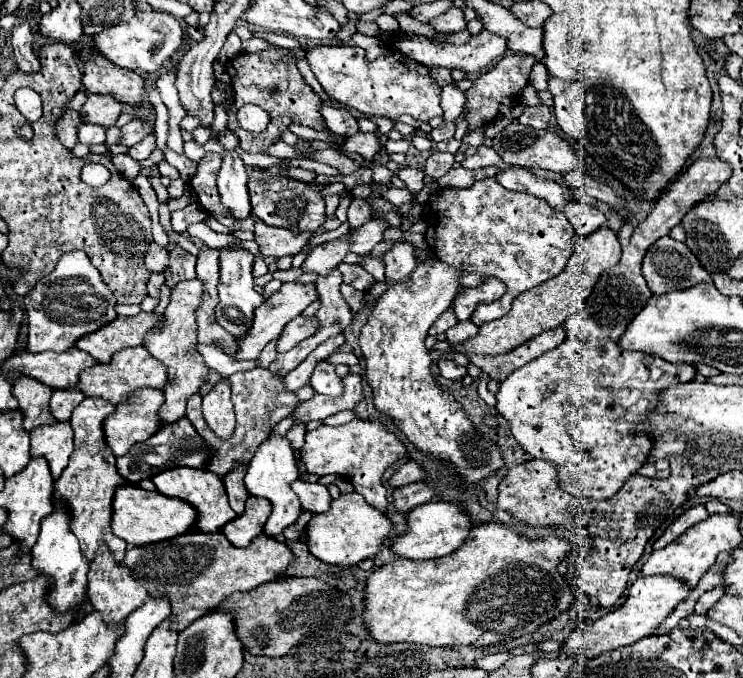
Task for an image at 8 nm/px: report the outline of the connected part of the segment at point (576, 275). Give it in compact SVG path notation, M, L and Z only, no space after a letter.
M600 227L600 231L594 231L592 235L578 239L576 247L574 247L574 255L570 257L568 265L564 267L564 271L544 283L540 283L538 287L532 287L528 291L524 291L522 295L518 295L512 301L512 309L508 311L508 315L488 321L480 327L480 333L464 347L454 347L456 351L474 351L474 353L482 353L482 355L500 355L500 353L508 353L510 349L526 343L528 339L554 329L558 325L564 323L564 319L576 311L580 311L586 303L586 297L590 295L594 283L598 281L598 277L602 275L602 271L606 271L608 267L614 267L620 261L620 243L618 243L618 233L610 227Z

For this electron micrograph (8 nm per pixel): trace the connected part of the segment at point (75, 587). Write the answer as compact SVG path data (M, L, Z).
M56 499L54 511L42 519L38 541L32 547L32 565L40 573L52 579L50 581L50 605L56 607L58 611L80 607L84 599L84 591L86 591L86 573L90 569L90 561L84 559L84 553L80 551L80 543L76 535L70 531L70 523L72 523L72 513L68 511L68 505L64 503L64 499Z

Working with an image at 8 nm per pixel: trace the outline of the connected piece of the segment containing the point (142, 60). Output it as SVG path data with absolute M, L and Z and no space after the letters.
M142 11L142 13L136 13L130 21L118 23L94 35L94 47L112 63L132 69L140 75L148 75L158 71L164 65L164 61L178 51L178 47L182 45L182 39L184 39L184 31L170 13Z

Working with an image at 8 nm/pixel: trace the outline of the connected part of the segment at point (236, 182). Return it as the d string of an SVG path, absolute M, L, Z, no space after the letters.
M226 129L216 137L216 141L224 147L222 155L222 169L218 173L218 193L222 197L222 203L232 211L236 219L244 219L252 213L250 197L248 197L248 173L246 167L236 153L240 141L238 135Z

